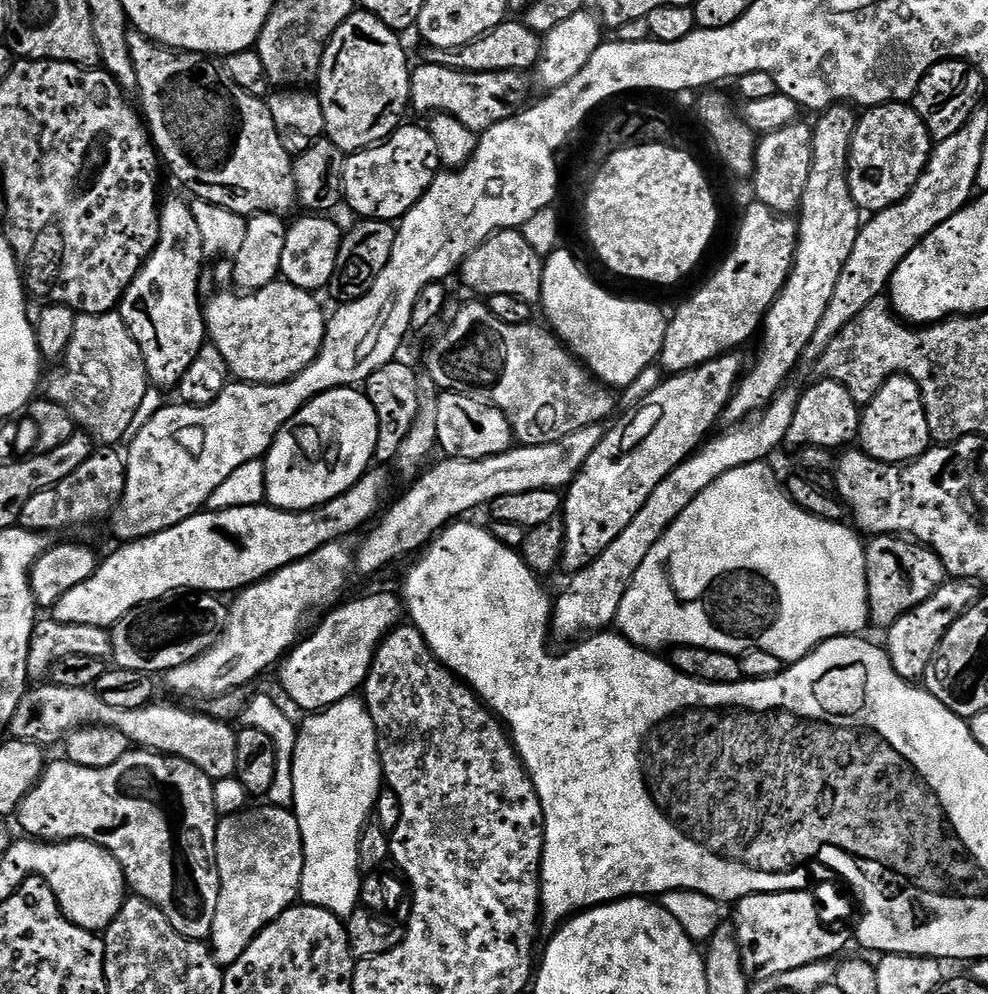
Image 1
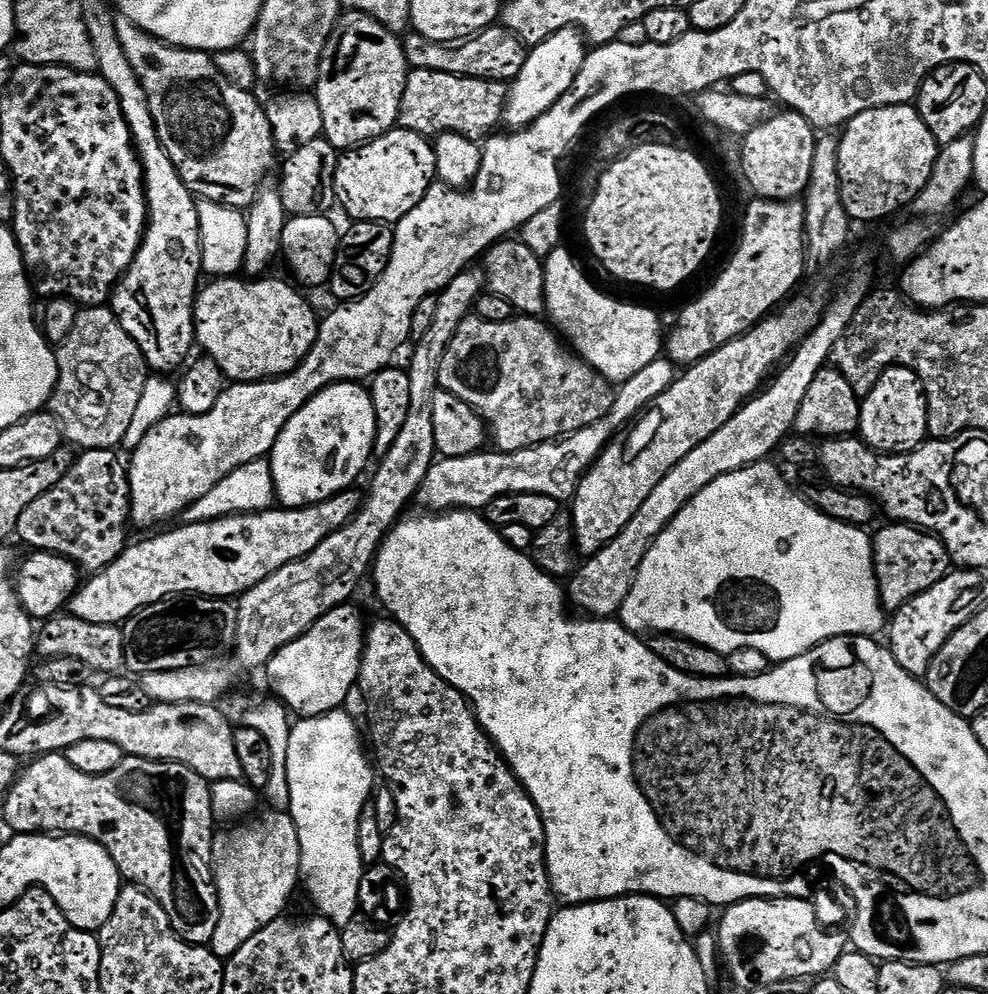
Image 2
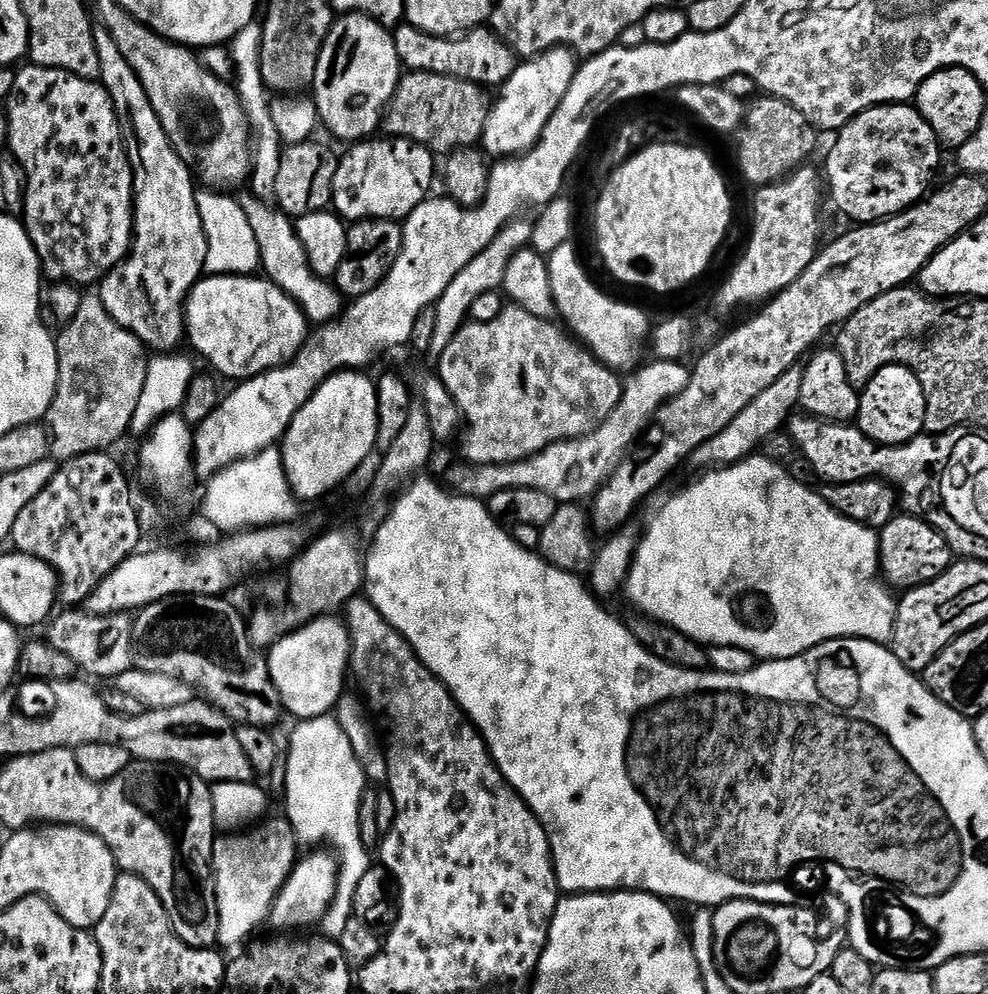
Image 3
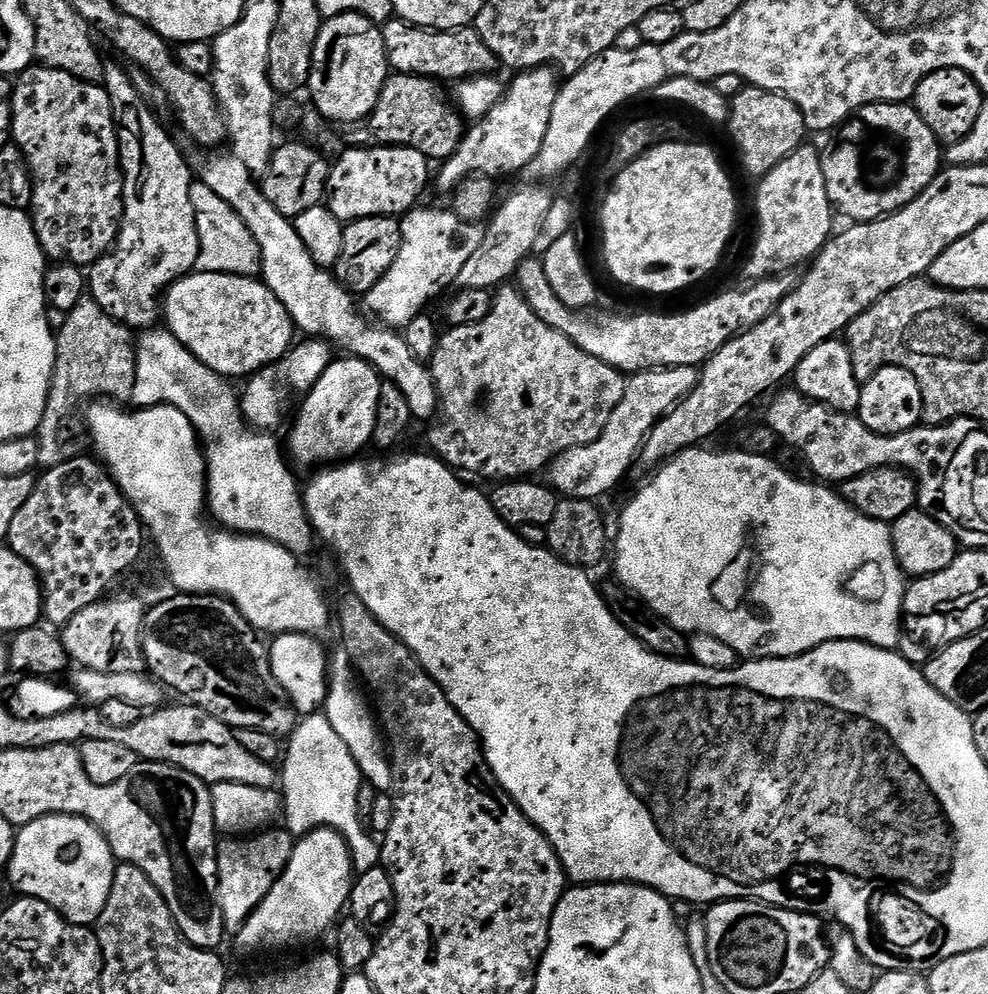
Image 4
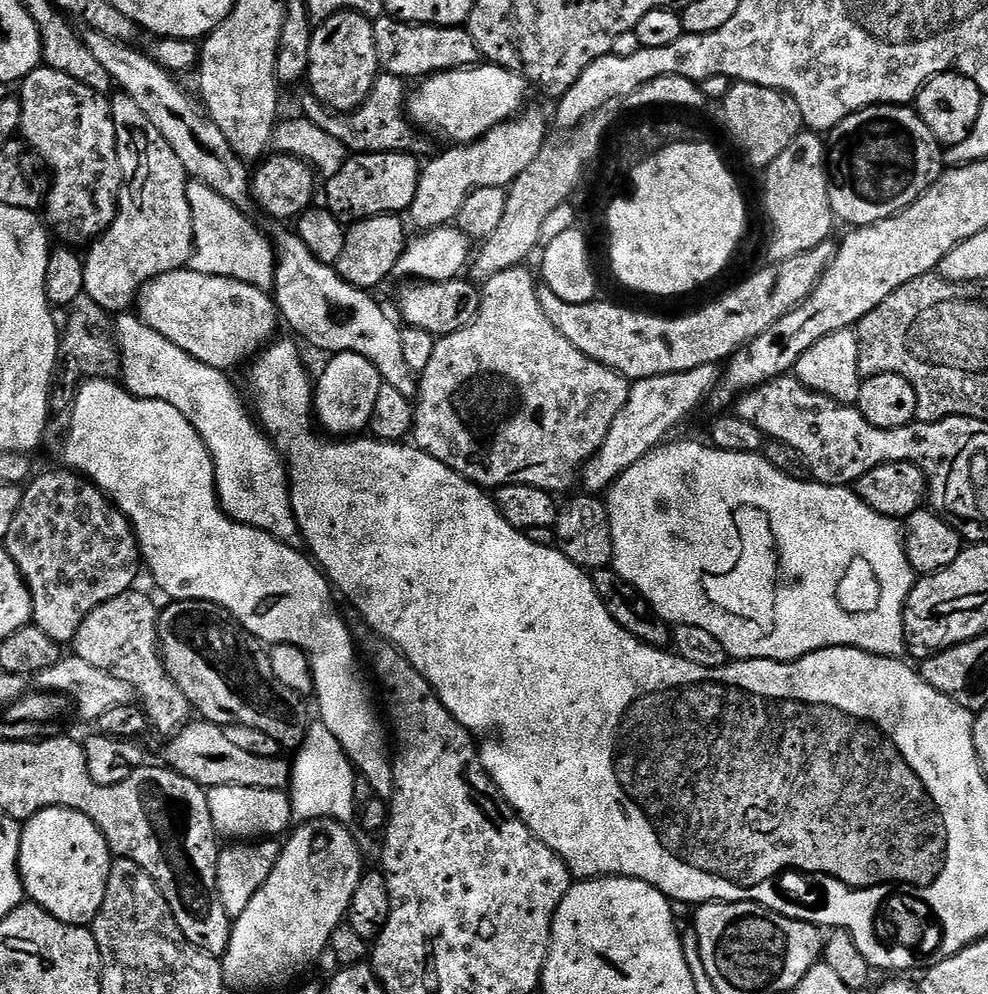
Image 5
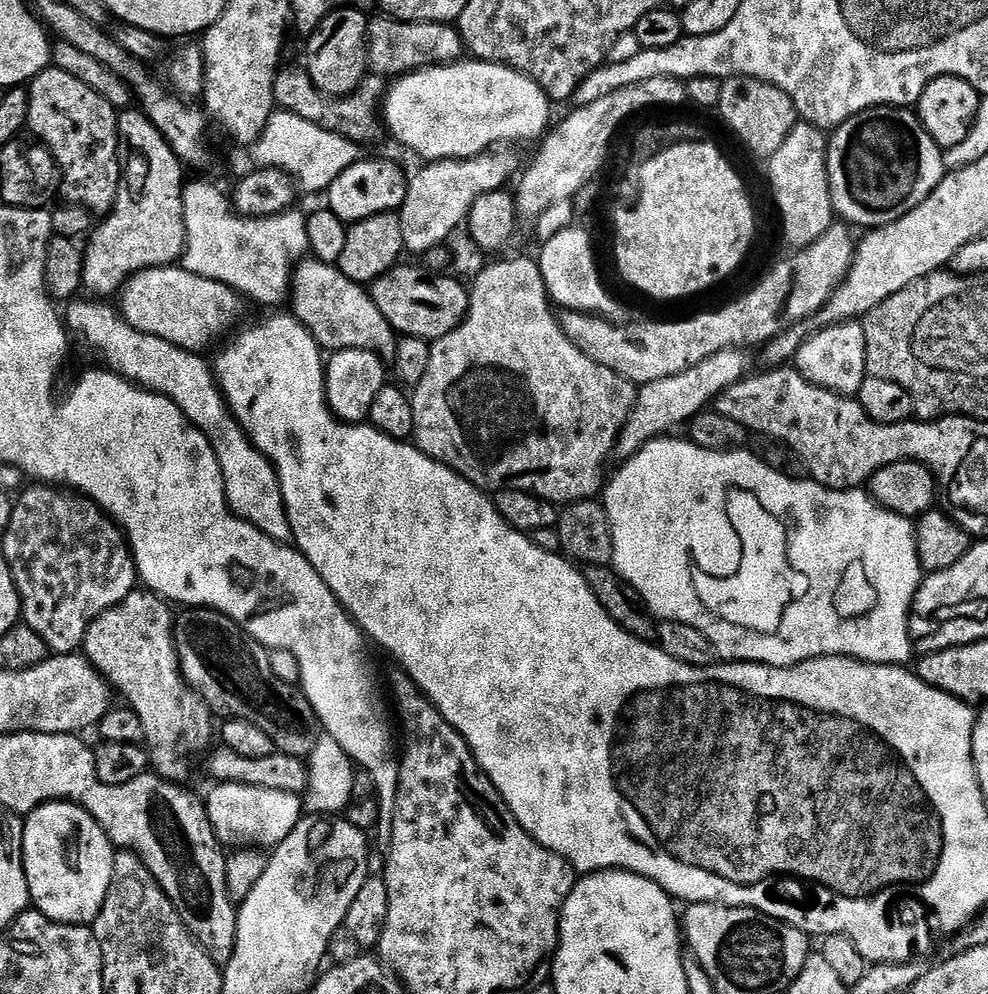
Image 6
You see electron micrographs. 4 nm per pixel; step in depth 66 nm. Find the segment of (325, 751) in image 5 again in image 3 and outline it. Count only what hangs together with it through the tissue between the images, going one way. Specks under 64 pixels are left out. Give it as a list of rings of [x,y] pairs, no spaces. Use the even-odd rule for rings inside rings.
[[[335,715],[301,720],[296,726],[288,748],[282,736],[276,739],[280,751],[286,750],[286,758],[278,760],[268,780],[269,789],[272,794],[280,794],[285,786],[288,787],[286,819],[292,823],[297,841],[301,845],[327,846],[340,865],[336,893],[322,921],[323,935],[339,938],[346,922],[350,922],[354,914],[354,894],[358,891],[358,882],[362,882],[370,866],[370,849],[362,842],[362,834],[358,830],[358,810],[366,790],[366,777],[350,746],[350,738]]]

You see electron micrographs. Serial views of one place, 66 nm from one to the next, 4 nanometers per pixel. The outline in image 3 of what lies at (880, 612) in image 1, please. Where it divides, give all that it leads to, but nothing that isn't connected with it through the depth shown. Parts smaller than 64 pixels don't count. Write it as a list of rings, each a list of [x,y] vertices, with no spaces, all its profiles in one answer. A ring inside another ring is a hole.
[[[898,514],[885,528],[879,529],[878,535],[880,570],[883,579],[893,589],[907,590],[934,582],[934,578],[938,578],[954,563],[954,553],[948,539],[921,516]]]

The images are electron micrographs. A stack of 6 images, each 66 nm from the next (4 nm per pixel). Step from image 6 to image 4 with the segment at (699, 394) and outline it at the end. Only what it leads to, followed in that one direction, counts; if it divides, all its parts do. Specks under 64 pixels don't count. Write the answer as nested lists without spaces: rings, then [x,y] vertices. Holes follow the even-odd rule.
[[[690,366],[655,368],[637,372],[625,383],[622,402],[610,414],[610,422],[594,442],[566,450],[550,465],[550,484],[561,497],[570,500],[599,501],[600,496],[612,492],[624,480],[624,475],[637,463],[644,441],[663,416],[668,415],[681,400],[696,389],[699,371]]]

